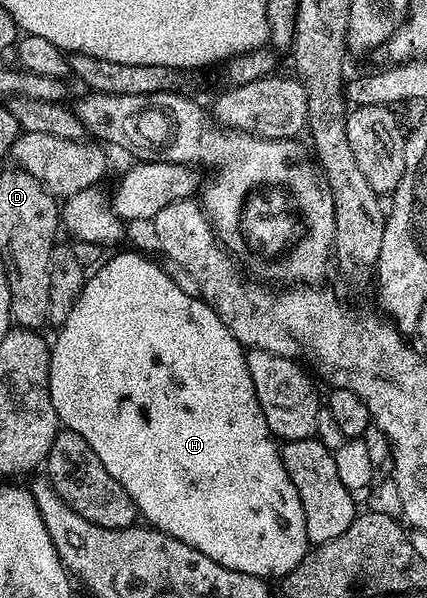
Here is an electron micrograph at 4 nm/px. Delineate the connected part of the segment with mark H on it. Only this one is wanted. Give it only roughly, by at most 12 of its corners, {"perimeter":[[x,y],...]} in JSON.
{"perimeter":[[158,260],[87,278],[57,422],[149,526],[309,551],[248,353]]}

